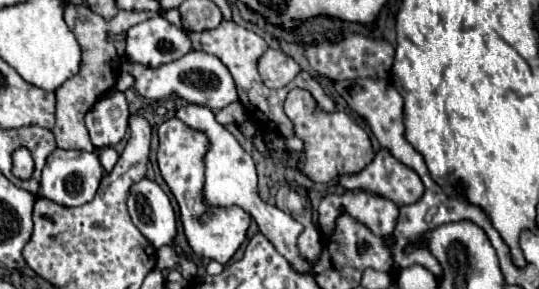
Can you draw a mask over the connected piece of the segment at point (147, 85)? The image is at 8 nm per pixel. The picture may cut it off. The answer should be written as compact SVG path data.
M197 50L187 54L187 58L181 58L179 62L159 66L159 70L147 70L145 66L135 66L133 62L127 62L127 58L125 58L123 70L127 70L129 74L135 76L135 90L149 100L161 100L161 98L167 98L171 92L175 92L177 96L185 98L187 102L201 104L211 110L221 110L239 100L233 78L231 78L229 70L223 66L223 62L211 54L203 54Z

